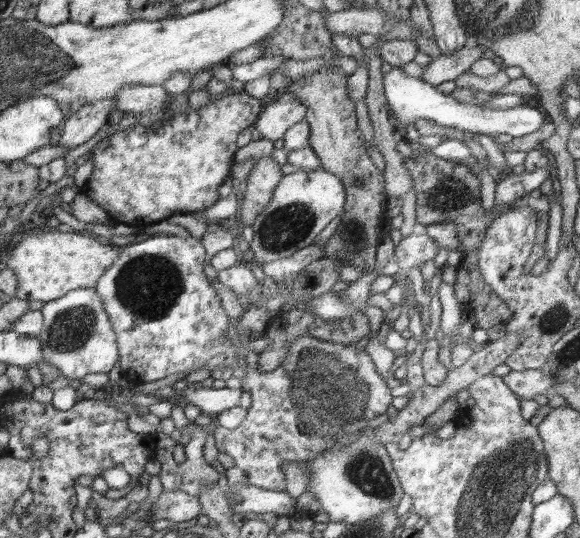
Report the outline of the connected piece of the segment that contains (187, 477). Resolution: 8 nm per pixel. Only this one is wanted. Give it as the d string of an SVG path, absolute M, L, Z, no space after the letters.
M177 400L172 402L172 404L171 419L175 423L176 428L186 428L189 430L189 433L191 433L191 441L184 446L186 460L181 464L178 464L173 458L172 450L167 450L161 446L154 449L154 456L161 462L161 472L158 474L158 477L163 480L163 489L166 492L169 492L169 490L183 490L183 492L189 494L189 496L198 497L199 492L201 492L201 486L211 484L211 482L218 483L220 474L213 469L212 465L207 463L207 459L203 457L204 445L207 438L206 434L187 419L183 406L180 406Z

